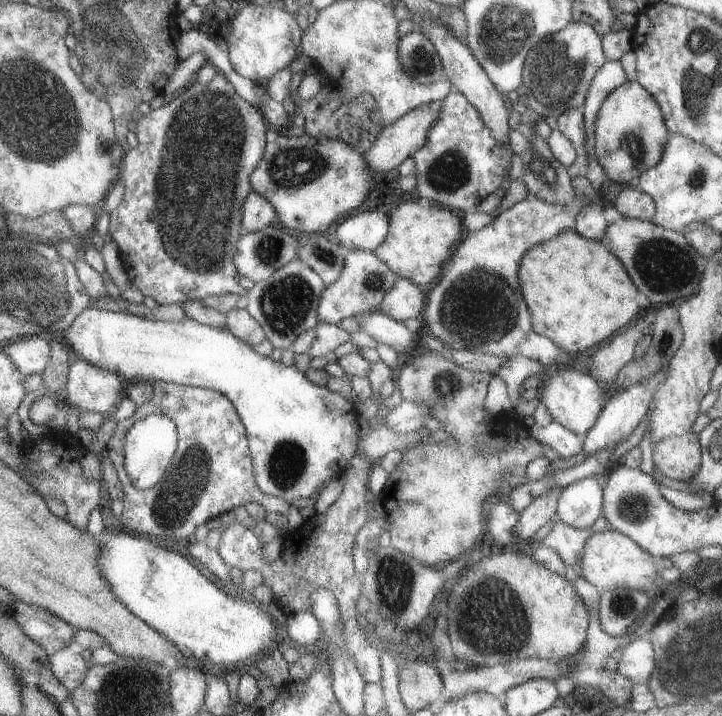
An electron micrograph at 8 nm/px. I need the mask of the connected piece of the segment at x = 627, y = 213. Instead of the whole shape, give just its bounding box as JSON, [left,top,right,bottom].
[612,186,654,221]

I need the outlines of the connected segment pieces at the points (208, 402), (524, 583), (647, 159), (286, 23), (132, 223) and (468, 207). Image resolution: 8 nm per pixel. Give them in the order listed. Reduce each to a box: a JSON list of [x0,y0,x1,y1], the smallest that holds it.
[[104,381,287,541],[443,545,588,668],[594,80,668,184],[219,2,301,81],[108,71,267,305],[410,90,512,213]]

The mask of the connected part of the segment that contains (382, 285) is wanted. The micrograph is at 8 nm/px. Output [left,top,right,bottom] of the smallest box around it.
[315,251,397,325]

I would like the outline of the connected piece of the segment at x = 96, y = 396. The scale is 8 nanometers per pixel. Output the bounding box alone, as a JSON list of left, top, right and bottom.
[65,359,128,416]

